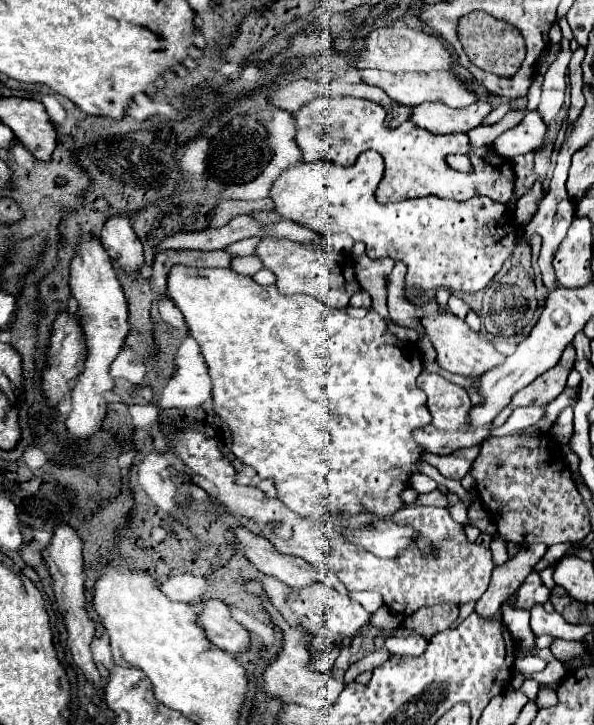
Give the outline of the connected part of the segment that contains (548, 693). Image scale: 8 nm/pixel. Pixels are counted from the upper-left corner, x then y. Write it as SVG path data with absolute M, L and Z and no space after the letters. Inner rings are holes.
M539 687L537 699L535 699L535 703L537 703L539 707L551 707L551 705L555 705L555 701L557 701L557 695L555 695L553 689L549 689L549 687Z

